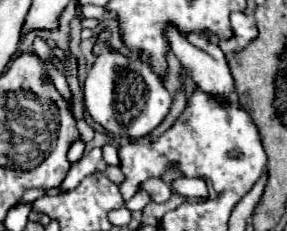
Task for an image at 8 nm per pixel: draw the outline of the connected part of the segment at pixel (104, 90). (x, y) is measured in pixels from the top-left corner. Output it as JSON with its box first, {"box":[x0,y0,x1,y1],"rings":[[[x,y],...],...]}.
{"box":[85,29,171,137],"rings":[[[103,29],[97,35],[93,47],[93,67],[85,79],[85,107],[93,121],[97,121],[107,133],[111,135],[125,135],[125,137],[141,137],[153,131],[171,105],[171,95],[167,93],[163,81],[147,63],[143,63],[137,55],[121,55],[119,51],[111,49],[107,39],[109,31]]]}

